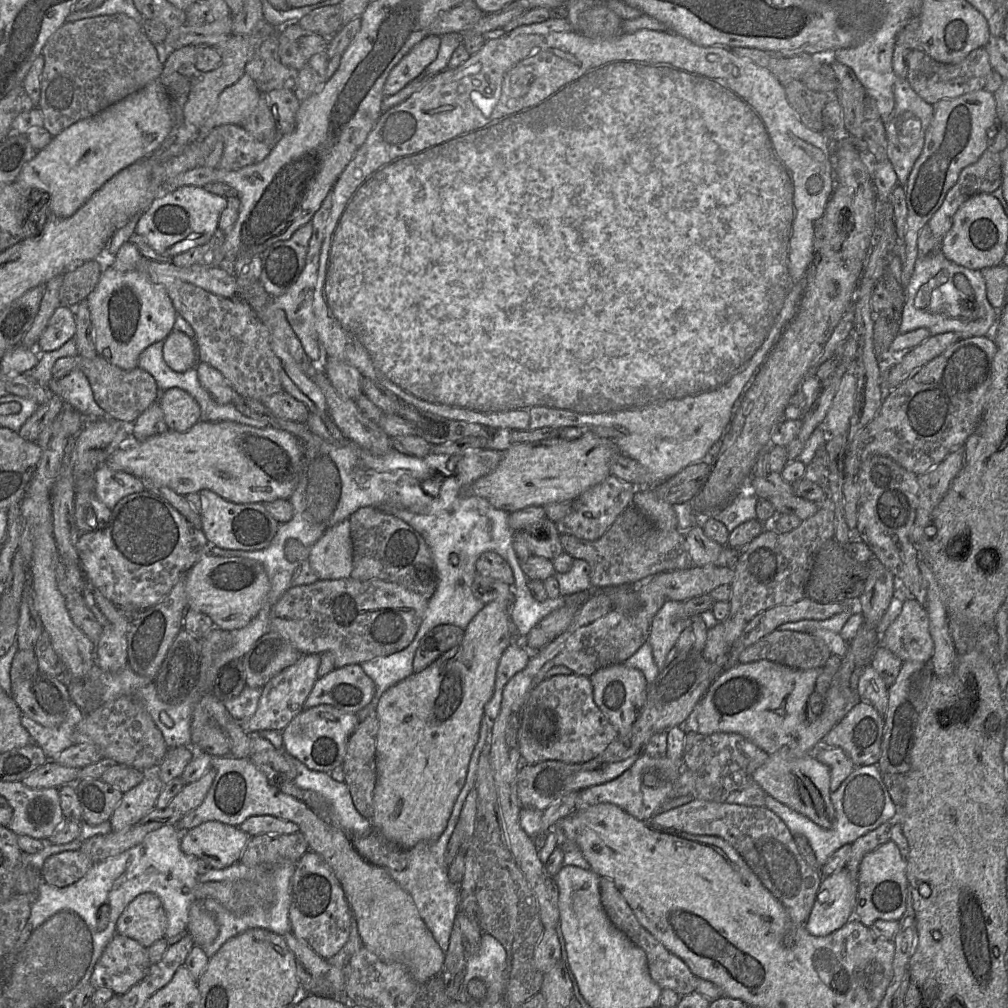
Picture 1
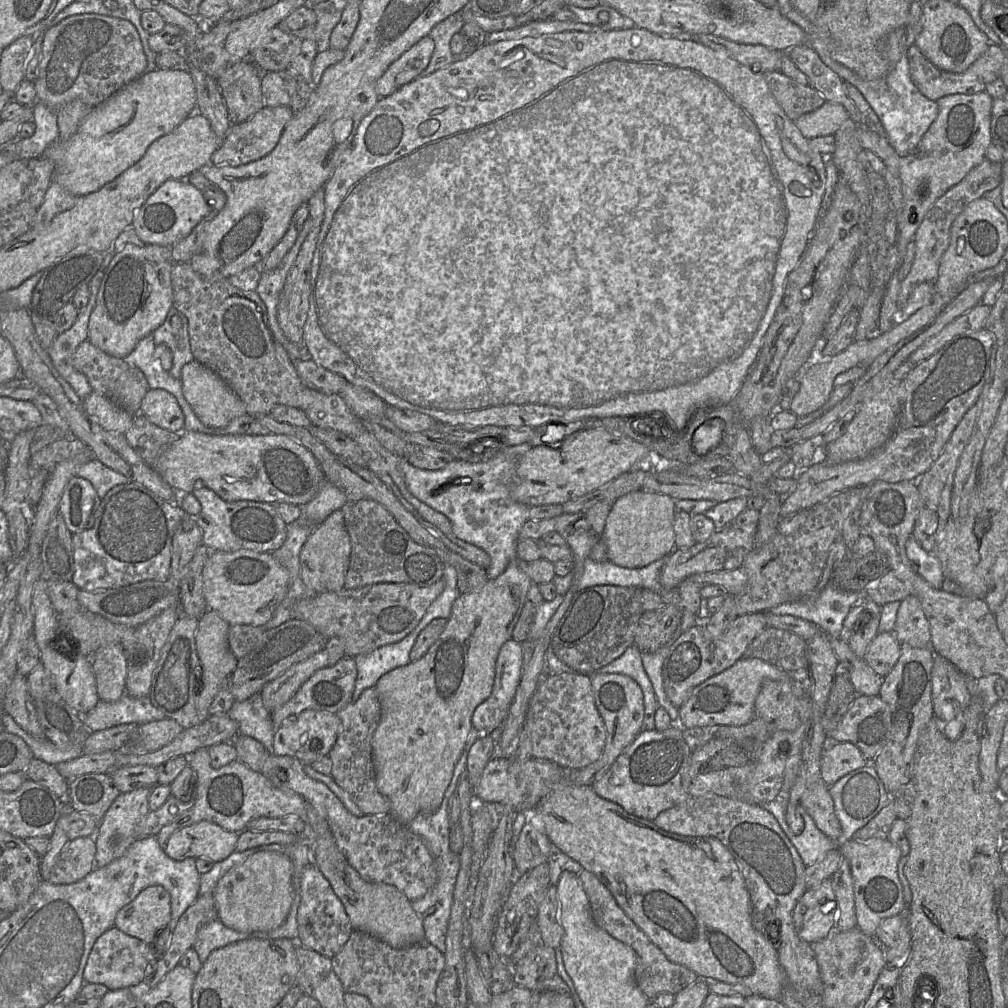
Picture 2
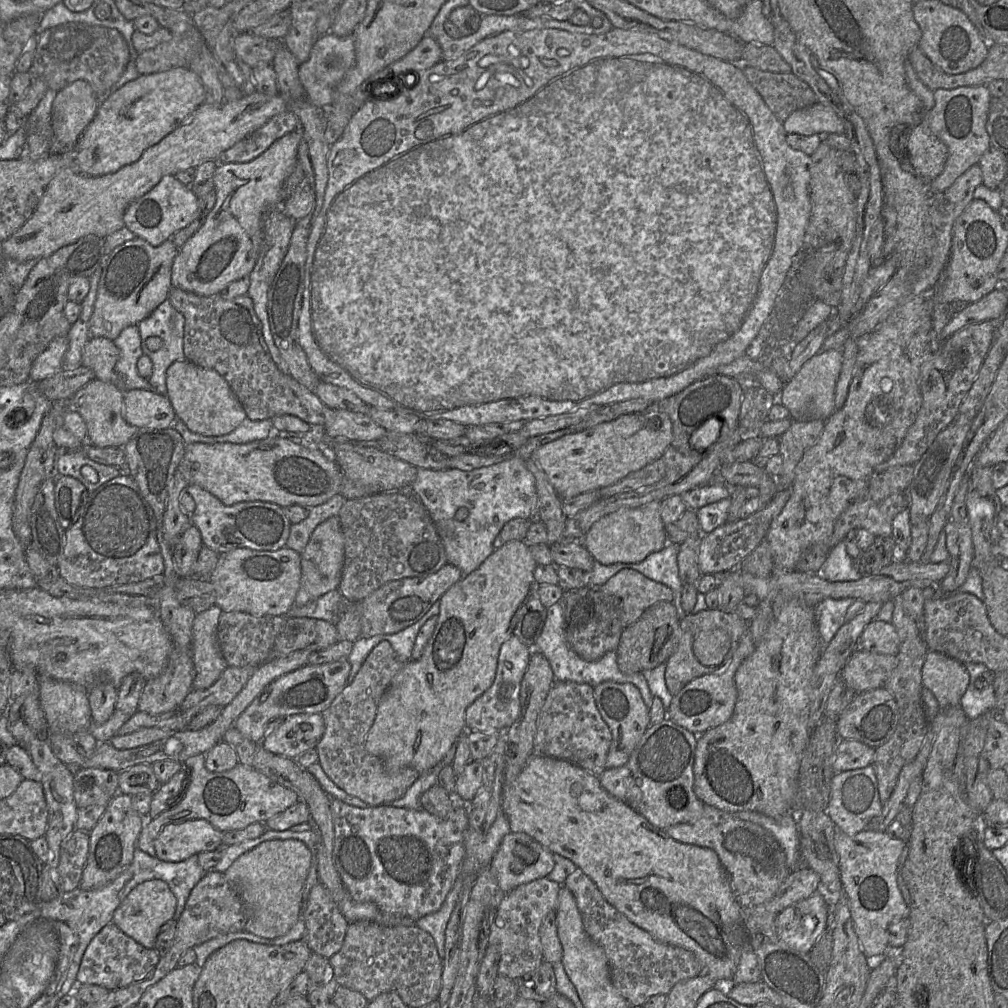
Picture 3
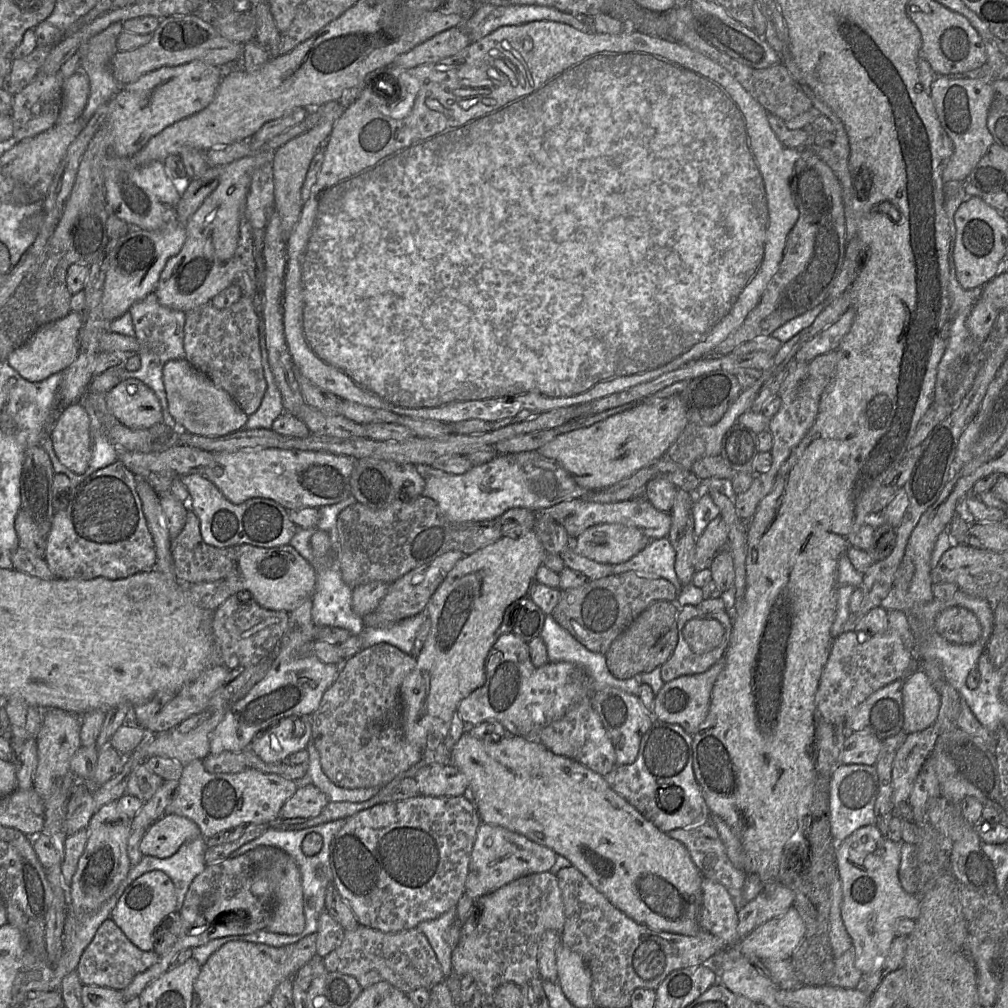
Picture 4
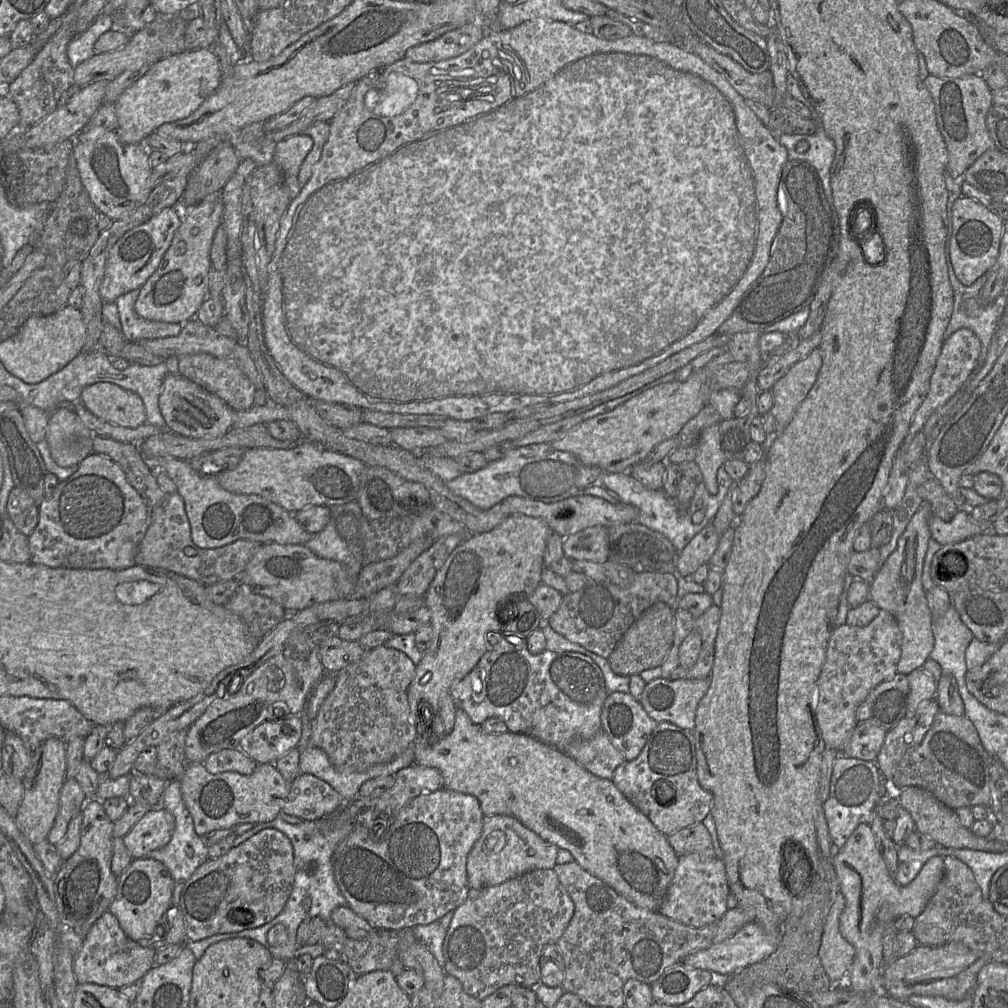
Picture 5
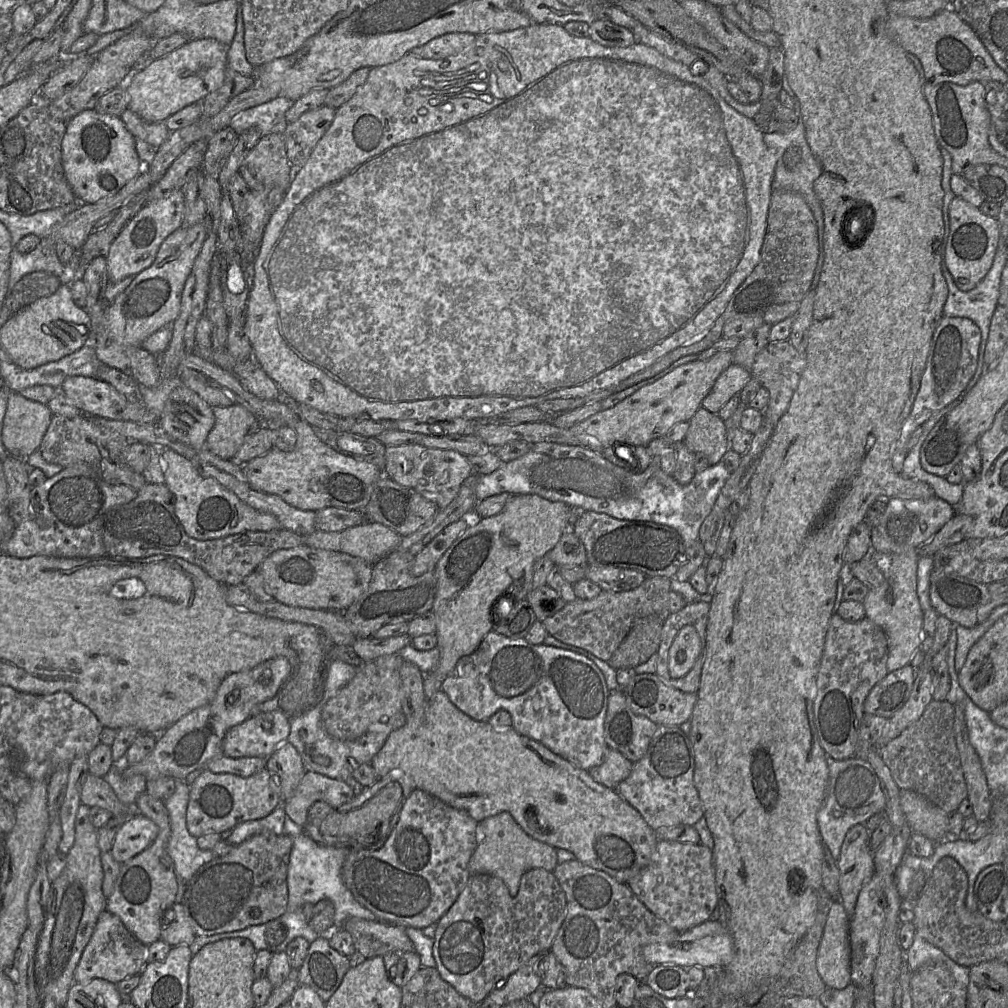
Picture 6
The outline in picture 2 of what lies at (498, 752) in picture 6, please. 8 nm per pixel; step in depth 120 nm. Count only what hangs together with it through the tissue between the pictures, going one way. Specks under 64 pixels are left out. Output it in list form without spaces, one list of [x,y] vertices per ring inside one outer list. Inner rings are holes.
[[[566,780],[534,811],[541,815],[550,842],[593,873],[670,961],[687,967],[702,979],[741,984],[750,988],[754,995],[780,998],[787,977],[779,962],[777,944],[754,927],[745,880],[733,855],[720,840],[665,831],[654,821],[629,814],[618,804],[600,797],[591,785],[575,785]]]

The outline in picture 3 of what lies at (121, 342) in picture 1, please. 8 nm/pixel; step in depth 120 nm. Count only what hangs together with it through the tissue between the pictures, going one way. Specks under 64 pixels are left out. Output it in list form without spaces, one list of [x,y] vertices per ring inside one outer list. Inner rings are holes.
[[[136,237],[106,255],[101,263],[103,272],[89,320],[90,338],[105,337],[114,341],[123,329],[137,325],[169,298],[172,265],[178,251],[179,248],[172,238],[158,246],[152,246],[144,239]]]

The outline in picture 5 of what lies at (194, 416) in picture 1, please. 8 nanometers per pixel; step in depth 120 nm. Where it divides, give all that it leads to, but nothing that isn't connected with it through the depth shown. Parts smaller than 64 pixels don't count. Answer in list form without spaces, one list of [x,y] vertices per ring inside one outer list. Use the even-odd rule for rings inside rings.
[[[110,382],[85,387],[80,402],[96,417],[123,427],[136,428],[147,422],[141,397]]]

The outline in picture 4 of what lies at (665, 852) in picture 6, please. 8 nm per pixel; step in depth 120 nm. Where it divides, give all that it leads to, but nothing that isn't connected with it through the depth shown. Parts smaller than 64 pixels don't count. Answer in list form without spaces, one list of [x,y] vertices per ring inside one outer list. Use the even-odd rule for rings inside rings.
[[[703,877],[701,884],[702,902],[698,913],[701,930],[710,932],[726,942],[726,947],[735,946],[738,936],[738,909],[727,889]]]

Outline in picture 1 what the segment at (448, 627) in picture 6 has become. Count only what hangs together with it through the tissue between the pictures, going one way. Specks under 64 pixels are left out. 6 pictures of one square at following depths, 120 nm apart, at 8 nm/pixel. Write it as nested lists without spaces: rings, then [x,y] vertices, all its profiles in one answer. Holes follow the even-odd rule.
[[[492,601],[471,619],[464,629],[462,642],[445,652],[436,661],[419,673],[413,673],[406,679],[387,689],[377,701],[376,713],[378,717],[378,731],[376,738],[375,770],[376,781],[373,791],[373,816],[370,821],[373,829],[387,841],[404,849],[411,849],[419,842],[436,841],[447,827],[455,801],[466,782],[469,761],[478,740],[480,723],[484,716],[484,707],[491,699],[496,679],[496,671],[500,658],[507,646],[514,641],[514,632],[510,619],[509,602]]]

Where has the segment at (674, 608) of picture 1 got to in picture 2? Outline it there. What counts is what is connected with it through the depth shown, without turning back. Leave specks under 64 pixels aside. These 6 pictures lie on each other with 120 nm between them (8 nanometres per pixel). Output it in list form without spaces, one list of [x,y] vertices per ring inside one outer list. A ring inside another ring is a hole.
[[[670,645],[664,646],[653,653],[641,653],[644,670],[652,683],[659,706],[663,707],[669,714],[672,724],[677,723],[679,725],[678,708],[667,697],[663,685],[662,669],[669,655]]]

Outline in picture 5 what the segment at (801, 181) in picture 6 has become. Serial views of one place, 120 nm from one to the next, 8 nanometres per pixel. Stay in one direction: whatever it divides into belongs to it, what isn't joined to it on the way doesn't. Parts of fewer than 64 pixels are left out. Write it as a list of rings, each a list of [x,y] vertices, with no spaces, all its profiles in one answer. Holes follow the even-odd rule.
[[[822,126],[812,135],[782,134],[778,141],[787,149],[789,160],[810,163],[818,172],[828,199],[832,199],[830,171],[835,157],[835,143]]]

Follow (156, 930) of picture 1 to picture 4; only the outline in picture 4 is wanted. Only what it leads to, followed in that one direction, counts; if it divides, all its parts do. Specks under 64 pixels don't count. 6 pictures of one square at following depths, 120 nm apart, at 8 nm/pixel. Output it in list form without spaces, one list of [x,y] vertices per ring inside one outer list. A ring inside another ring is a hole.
[[[160,870],[146,872],[135,879],[123,892],[110,918],[124,932],[127,938],[143,951],[154,950],[154,931],[176,911],[177,894],[171,878]]]

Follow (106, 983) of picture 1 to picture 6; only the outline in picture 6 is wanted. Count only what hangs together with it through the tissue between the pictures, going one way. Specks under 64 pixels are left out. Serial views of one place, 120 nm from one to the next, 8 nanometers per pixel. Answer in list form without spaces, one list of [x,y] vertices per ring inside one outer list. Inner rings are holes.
[[[104,910],[96,923],[93,934],[86,945],[74,971],[74,982],[104,979],[117,984],[133,975],[140,975],[148,963],[148,945],[137,940],[124,926],[118,916]]]

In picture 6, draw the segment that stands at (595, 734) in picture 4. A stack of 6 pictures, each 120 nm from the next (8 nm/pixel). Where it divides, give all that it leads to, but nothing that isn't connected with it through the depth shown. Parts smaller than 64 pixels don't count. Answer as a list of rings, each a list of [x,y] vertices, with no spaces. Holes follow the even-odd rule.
[[[607,749],[604,761],[588,772],[599,784],[616,789],[618,784],[626,779],[633,768],[633,763],[618,751]]]

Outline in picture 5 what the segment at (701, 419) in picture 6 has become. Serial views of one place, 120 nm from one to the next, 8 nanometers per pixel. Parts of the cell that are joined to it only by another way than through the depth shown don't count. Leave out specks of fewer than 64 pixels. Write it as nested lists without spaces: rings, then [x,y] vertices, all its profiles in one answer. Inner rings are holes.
[[[720,424],[705,428],[696,443],[698,464],[707,491],[715,495],[718,492],[717,471],[726,461],[721,447]]]

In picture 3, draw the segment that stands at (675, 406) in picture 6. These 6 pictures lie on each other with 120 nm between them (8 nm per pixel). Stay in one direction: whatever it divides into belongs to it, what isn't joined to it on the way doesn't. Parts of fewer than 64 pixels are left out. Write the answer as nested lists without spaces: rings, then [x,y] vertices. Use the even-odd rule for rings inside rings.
[[[652,406],[641,413],[621,415],[612,421],[542,444],[530,459],[545,472],[557,495],[568,499],[615,484],[628,474],[662,458],[672,442],[672,434],[668,414],[659,412],[658,406]]]

